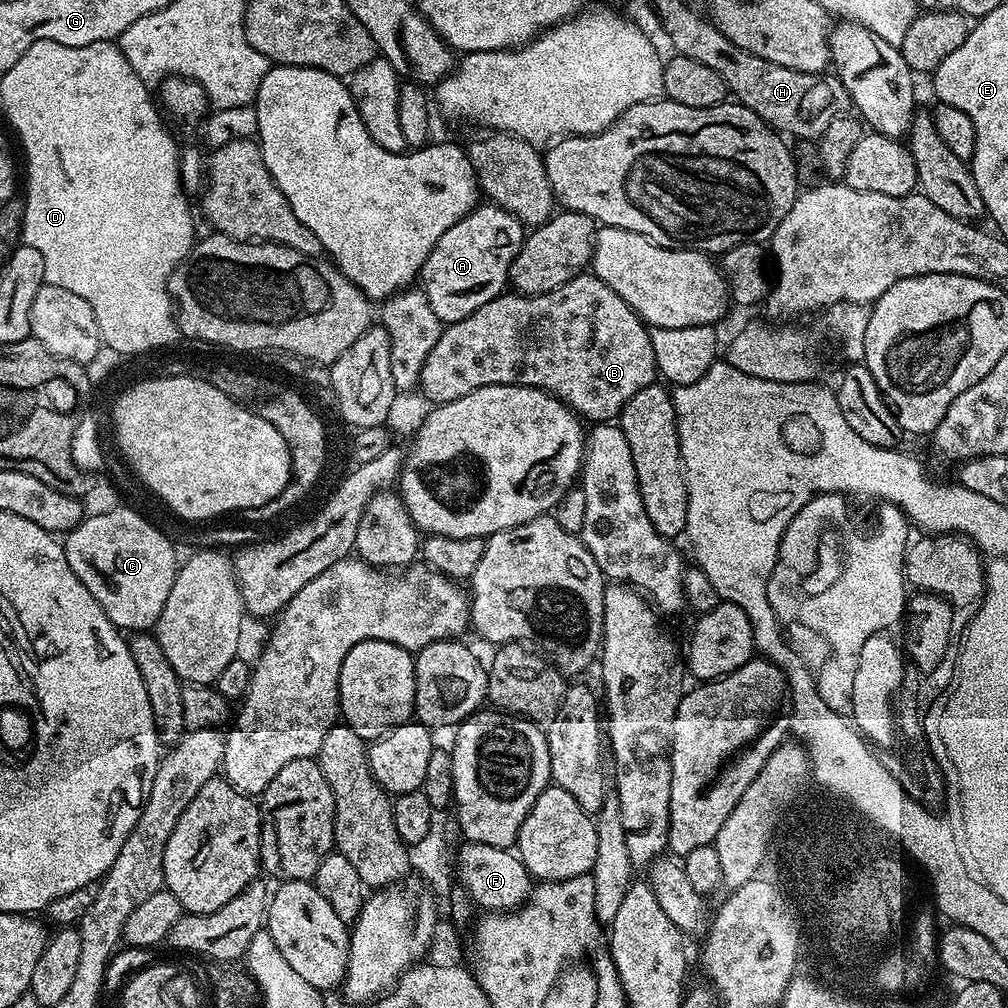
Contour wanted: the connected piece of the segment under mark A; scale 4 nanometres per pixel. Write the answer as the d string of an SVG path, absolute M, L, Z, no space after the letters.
M484 202L467 212L458 222L454 222L454 226L450 226L450 230L446 230L446 234L438 238L434 250L430 250L422 266L418 280L430 302L430 310L438 314L441 325L458 323L505 291L508 271L518 250L524 245L525 235L525 225L520 223L517 216L510 214L505 208L499 208L497 204Z

